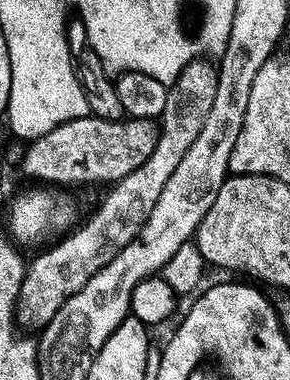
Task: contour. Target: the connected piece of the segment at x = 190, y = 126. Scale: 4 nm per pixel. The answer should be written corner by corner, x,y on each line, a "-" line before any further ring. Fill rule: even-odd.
203,61
191,62
178,82
170,87
168,104
161,119
159,142
146,164
125,176
125,180
114,183
110,189
112,191
91,222
85,223
83,227
80,225
58,244
44,249
40,253
44,254
35,263
32,261
28,265
17,307
17,322
24,331
42,331
57,312
64,308
67,301
81,292
102,269
112,264
119,253
138,240
139,234
157,207
165,186
172,179
173,172
180,167
189,148
196,143
197,136
201,135
205,120
216,103
219,72
214,65
211,67

